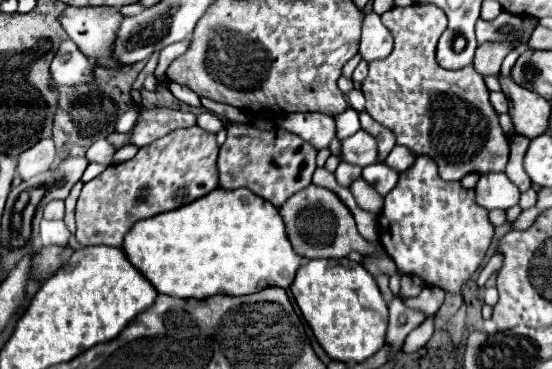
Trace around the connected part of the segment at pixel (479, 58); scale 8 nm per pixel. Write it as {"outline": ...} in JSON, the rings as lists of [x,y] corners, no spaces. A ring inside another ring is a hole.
{"outline":[[[482,43],[482,45],[478,45],[478,53],[476,53],[476,59],[474,59],[474,69],[482,77],[488,77],[488,75],[498,77],[504,57],[512,49],[516,49],[518,45],[520,43]]]}

